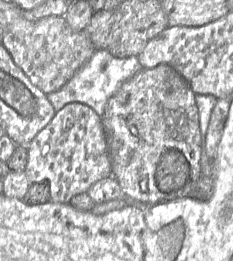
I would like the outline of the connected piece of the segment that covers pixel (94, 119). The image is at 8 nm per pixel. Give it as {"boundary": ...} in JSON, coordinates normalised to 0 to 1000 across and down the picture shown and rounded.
{"boundary":[[[300,395],[236,429],[215,467],[172,498],[116,567],[116,625],[99,655],[124,701],[189,701],[210,720],[210,770],[296,778],[322,747],[369,739],[416,693],[476,670],[476,617],[438,460],[391,414]]]}

